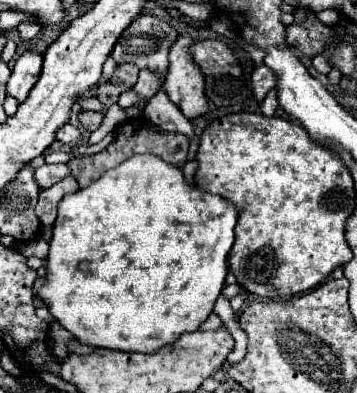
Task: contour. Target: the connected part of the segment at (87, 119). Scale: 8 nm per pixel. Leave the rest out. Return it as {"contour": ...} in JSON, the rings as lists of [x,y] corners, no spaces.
{"contour":[[[80,110],[78,114],[78,120],[80,120],[80,126],[88,132],[94,132],[102,120],[104,120],[104,112],[88,112],[88,110]]]}

